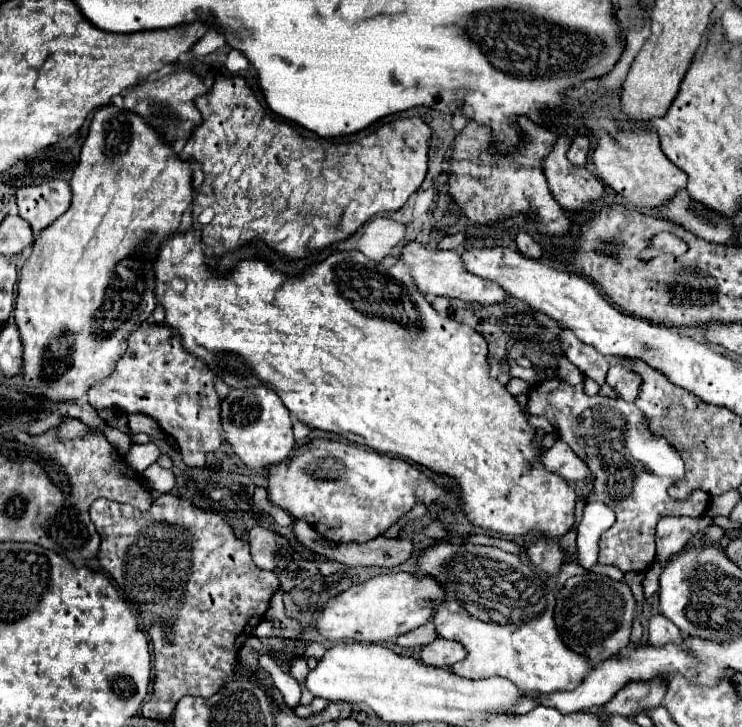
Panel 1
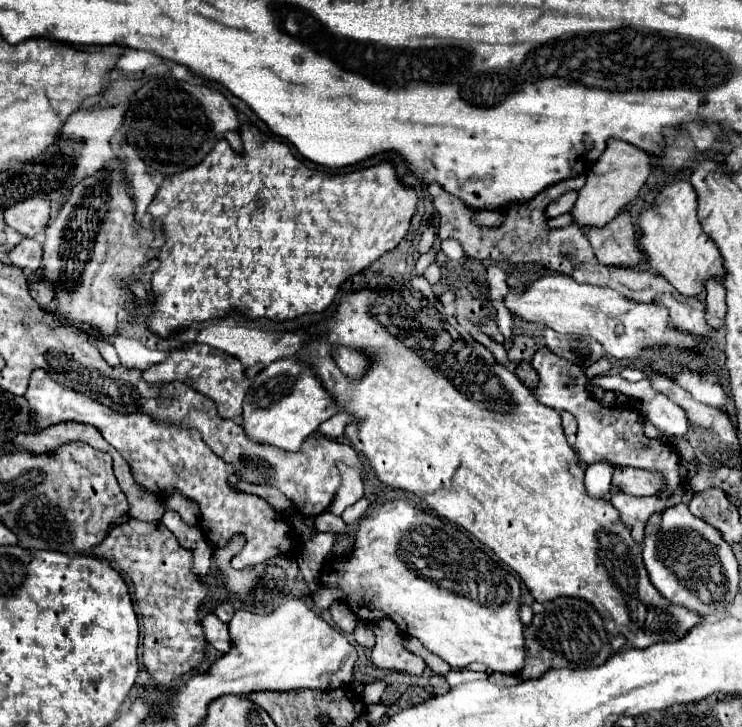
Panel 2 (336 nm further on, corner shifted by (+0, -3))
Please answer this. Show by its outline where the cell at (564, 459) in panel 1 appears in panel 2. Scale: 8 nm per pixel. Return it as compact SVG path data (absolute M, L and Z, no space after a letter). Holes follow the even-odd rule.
M616 467L612 477L612 487L630 495L660 495L664 493L664 479L656 471L634 469L634 467Z

